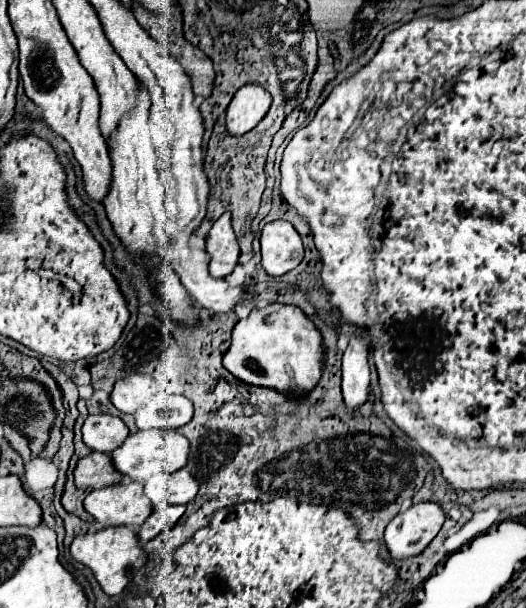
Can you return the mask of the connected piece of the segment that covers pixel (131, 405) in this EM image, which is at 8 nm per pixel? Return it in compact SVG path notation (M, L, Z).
M130 375L118 379L114 383L114 391L110 395L112 405L122 413L134 413L140 405L144 405L152 397L154 379L150 375Z

